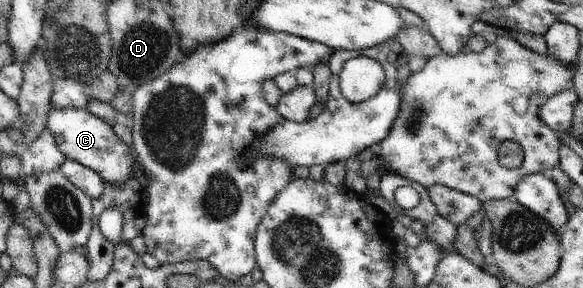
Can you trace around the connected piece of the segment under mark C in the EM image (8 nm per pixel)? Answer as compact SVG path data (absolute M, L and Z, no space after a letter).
M52 106L48 118L48 130L66 159L75 160L95 170L101 174L104 183L113 187L120 187L133 176L131 170L135 163L134 145L123 142L105 120L90 114L85 108L54 109Z

